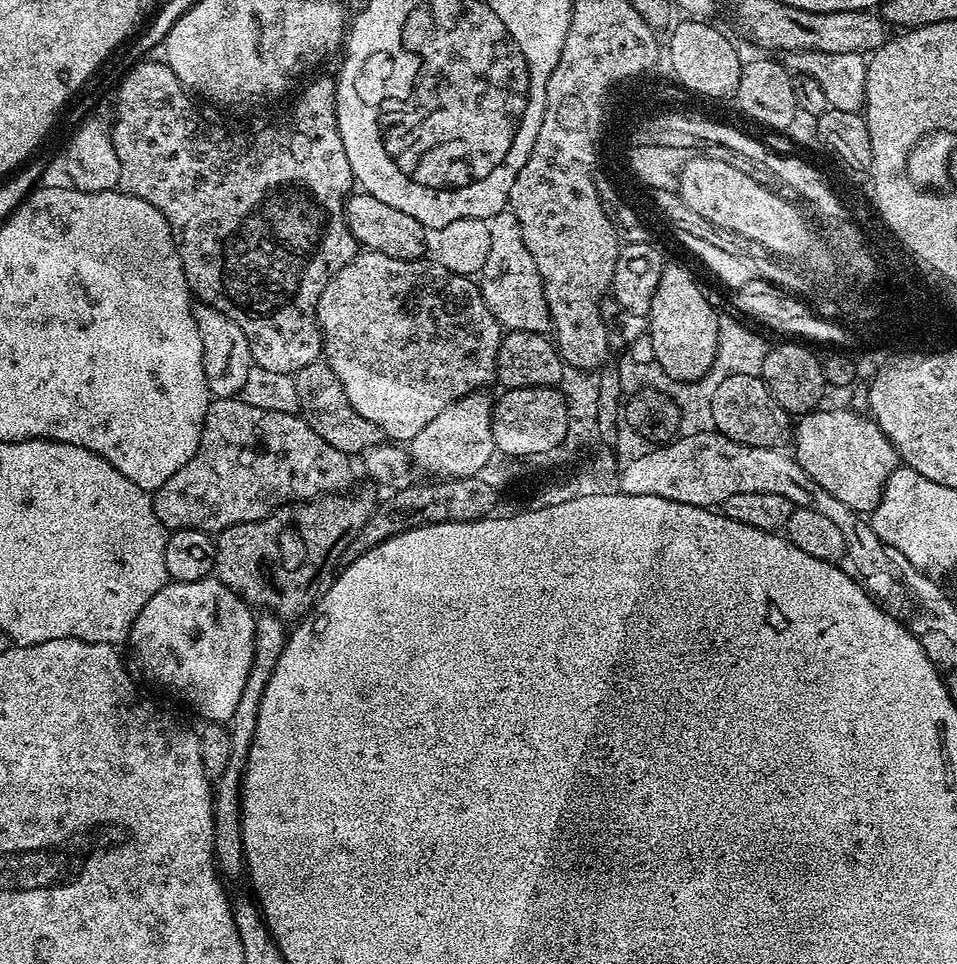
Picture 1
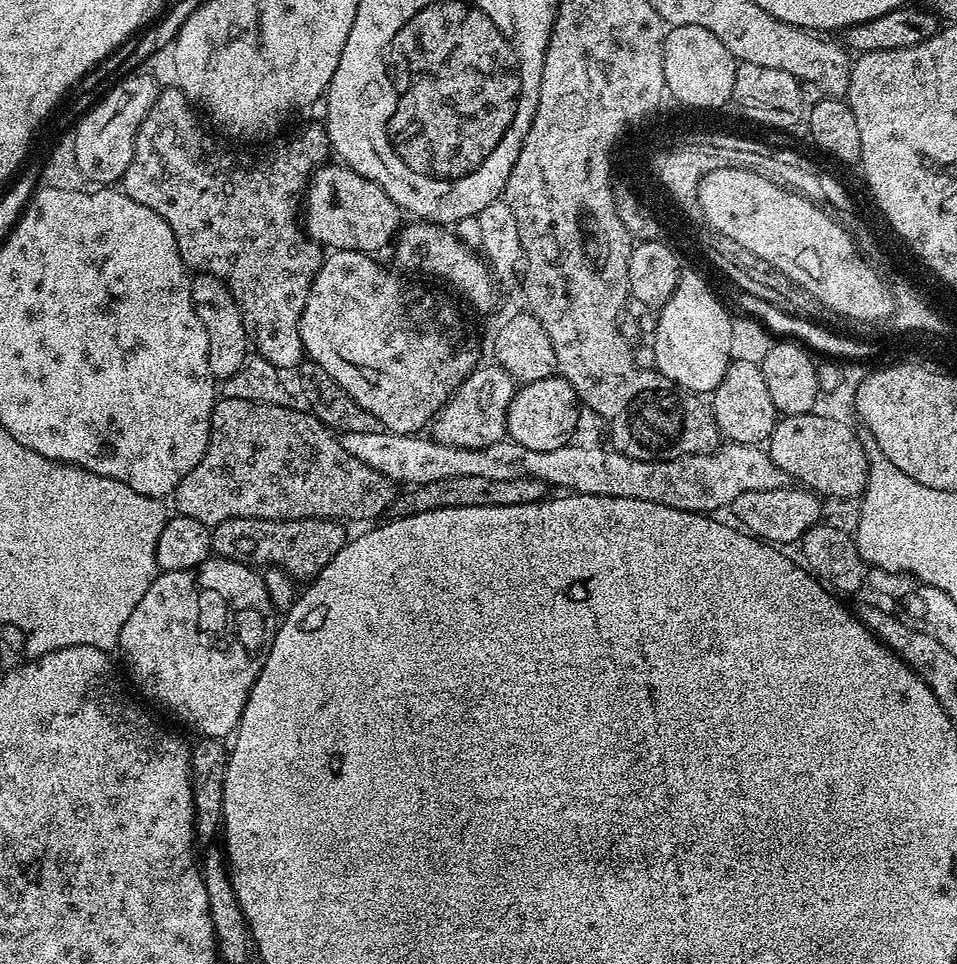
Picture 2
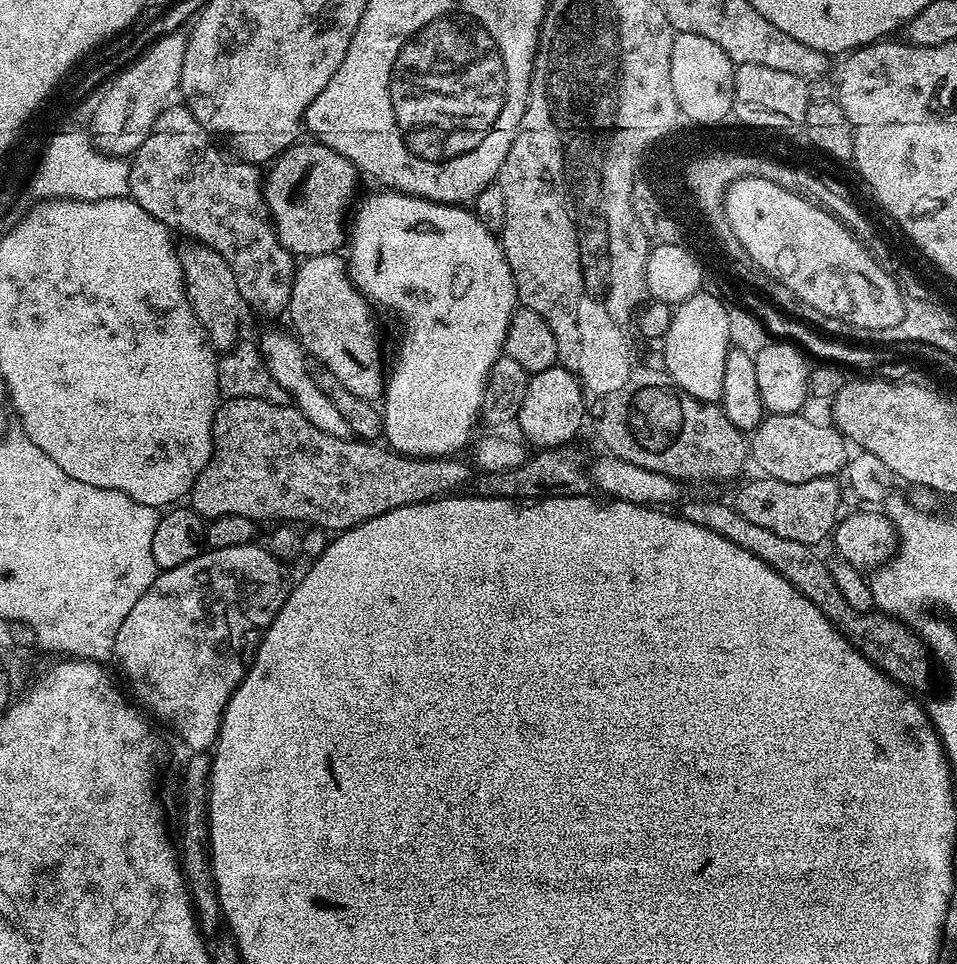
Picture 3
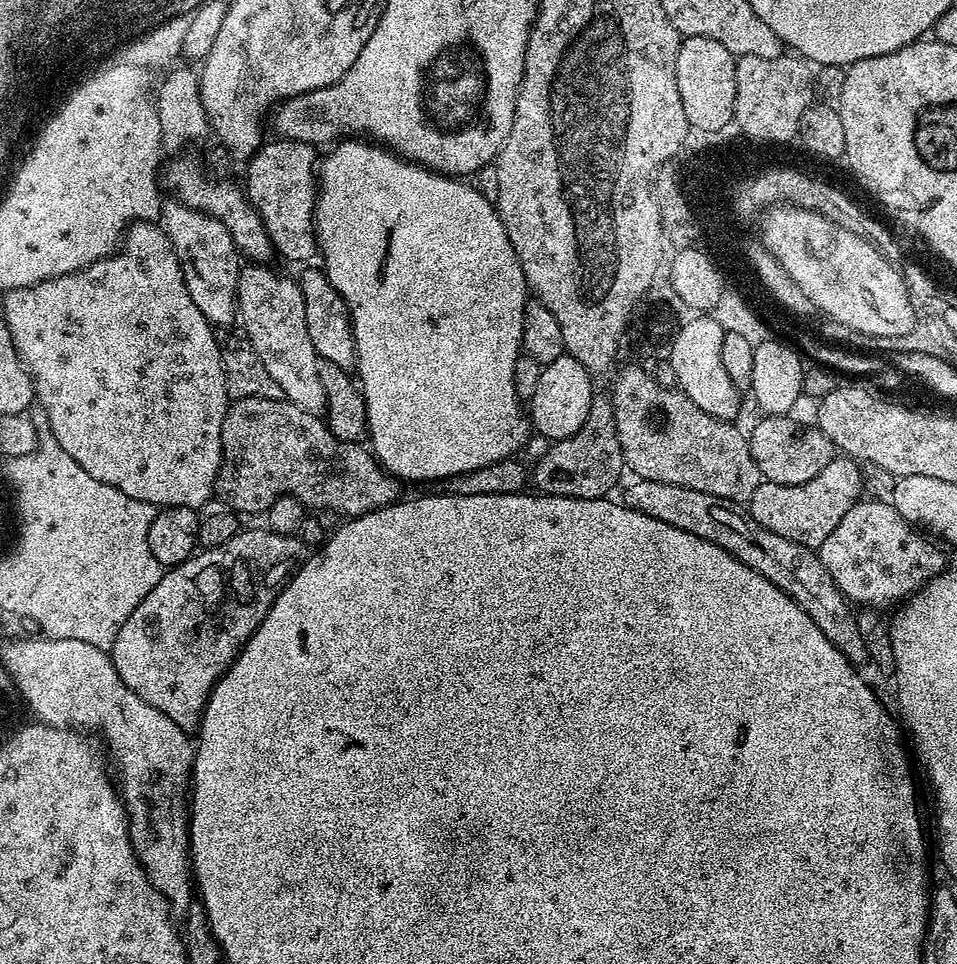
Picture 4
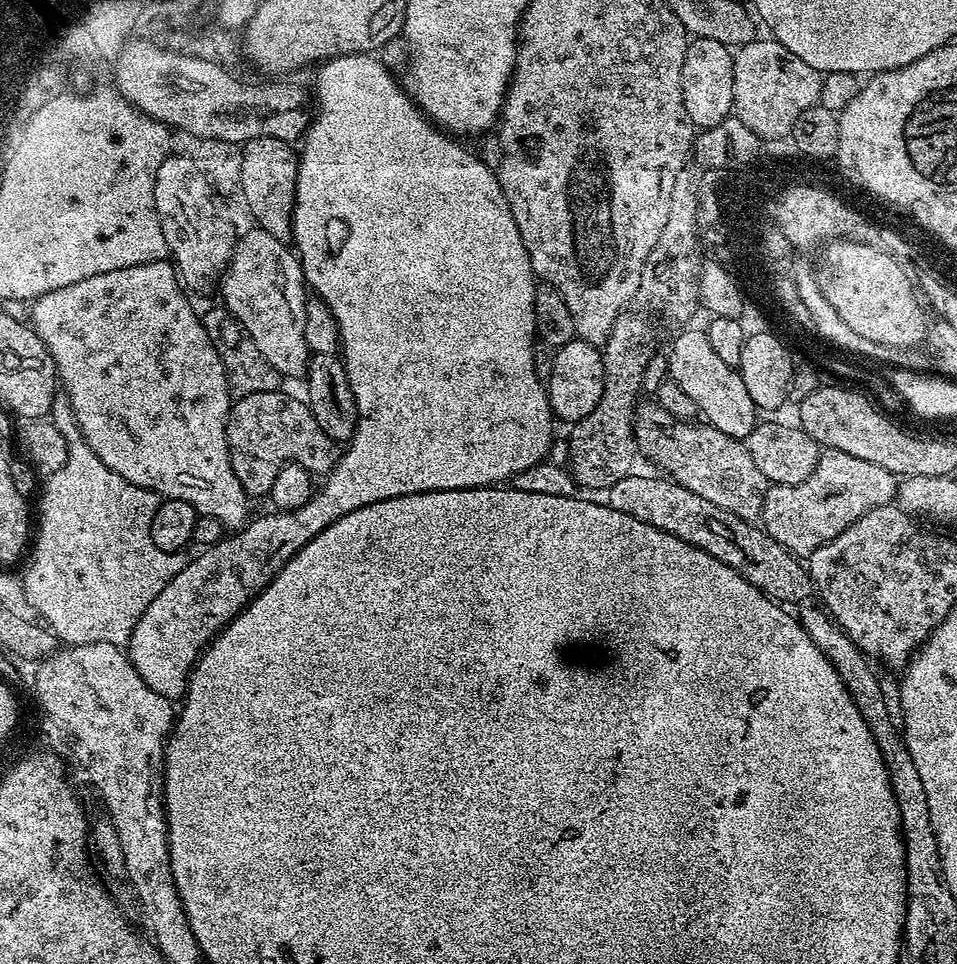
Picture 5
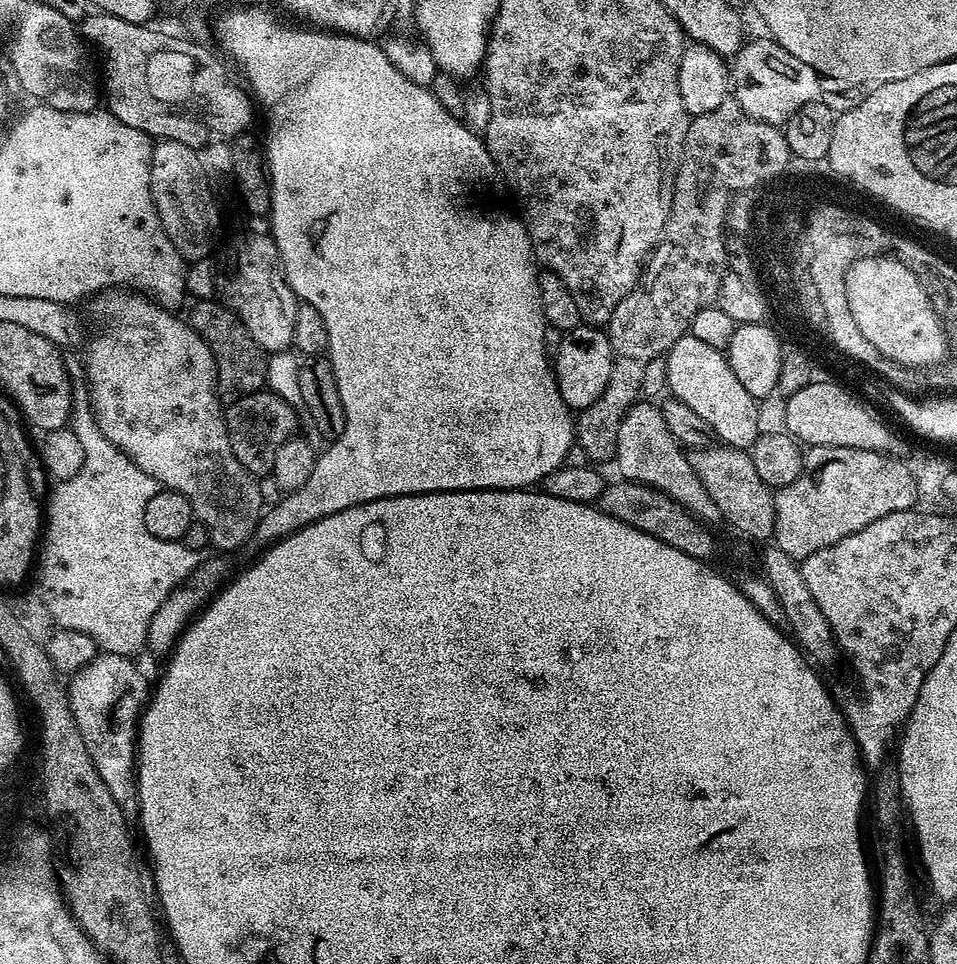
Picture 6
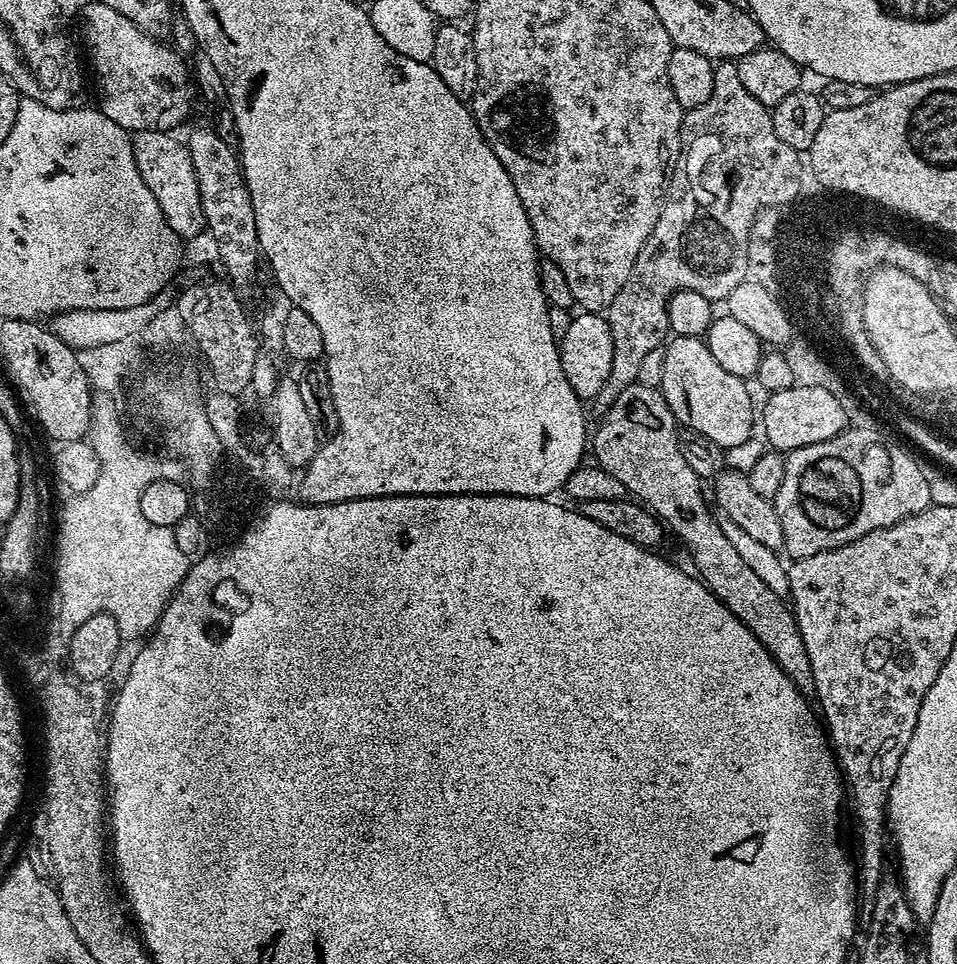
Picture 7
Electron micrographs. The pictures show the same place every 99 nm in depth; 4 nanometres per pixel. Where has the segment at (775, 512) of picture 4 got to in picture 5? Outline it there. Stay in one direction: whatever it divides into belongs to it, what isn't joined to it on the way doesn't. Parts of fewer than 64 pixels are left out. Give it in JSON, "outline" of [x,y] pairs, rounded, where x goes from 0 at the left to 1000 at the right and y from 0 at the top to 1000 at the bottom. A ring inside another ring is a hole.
{"outline":[[[866,465],[858,468],[855,483],[842,500],[809,502],[798,513],[793,543],[798,551],[833,579],[842,579],[855,566],[876,558],[884,546],[897,541],[901,533],[936,518],[938,495],[913,479],[880,471],[880,467]]]}

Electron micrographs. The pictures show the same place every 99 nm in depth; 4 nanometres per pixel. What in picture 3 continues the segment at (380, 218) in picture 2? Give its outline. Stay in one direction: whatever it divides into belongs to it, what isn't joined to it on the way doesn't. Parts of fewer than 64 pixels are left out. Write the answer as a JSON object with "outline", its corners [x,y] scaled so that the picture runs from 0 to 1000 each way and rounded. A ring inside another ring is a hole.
{"outline":[[[333,147],[318,148],[303,150],[283,167],[281,178],[274,187],[276,211],[280,213],[288,245],[306,267],[354,262],[362,253],[362,229],[373,206],[372,190],[378,183],[372,171],[345,151]]]}

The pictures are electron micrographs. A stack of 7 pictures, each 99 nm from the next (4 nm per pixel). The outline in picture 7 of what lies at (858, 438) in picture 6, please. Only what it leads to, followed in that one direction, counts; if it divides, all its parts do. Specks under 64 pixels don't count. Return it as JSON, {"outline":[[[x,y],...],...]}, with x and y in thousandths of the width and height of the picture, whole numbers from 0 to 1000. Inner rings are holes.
{"outline":[[[833,396],[821,405],[813,405],[801,412],[798,419],[798,450],[804,466],[816,471],[846,463],[851,459],[863,459],[887,443],[883,416],[859,400],[844,400]]]}

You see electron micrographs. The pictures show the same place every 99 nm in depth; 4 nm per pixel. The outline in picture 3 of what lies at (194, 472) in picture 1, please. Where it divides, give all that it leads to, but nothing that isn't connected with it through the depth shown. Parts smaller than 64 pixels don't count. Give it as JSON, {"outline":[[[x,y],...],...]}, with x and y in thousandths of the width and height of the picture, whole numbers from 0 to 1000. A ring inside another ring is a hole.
{"outline":[[[274,413],[235,414],[227,422],[222,439],[222,474],[203,500],[199,526],[214,540],[252,535],[264,541],[286,539],[327,544],[330,548],[344,548],[347,554],[354,554],[406,529],[480,511],[484,507],[481,505],[495,494],[494,482],[488,476],[481,476],[485,475],[420,473],[397,459],[375,454],[358,456],[336,450],[332,442],[320,438],[317,429],[301,419],[284,419]]]}

